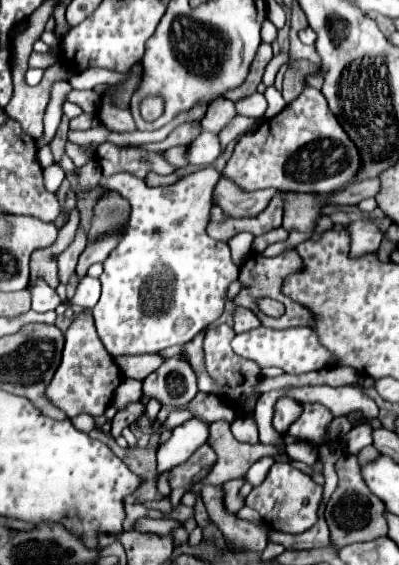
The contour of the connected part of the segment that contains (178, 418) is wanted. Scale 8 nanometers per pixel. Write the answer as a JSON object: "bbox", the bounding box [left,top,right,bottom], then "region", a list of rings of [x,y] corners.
{"bbox":[156,409,193,433],"region":[[[174,409],[164,424],[156,429],[156,432],[162,433],[165,430],[173,430],[175,427],[181,425],[192,417],[193,415],[187,409]]]}

